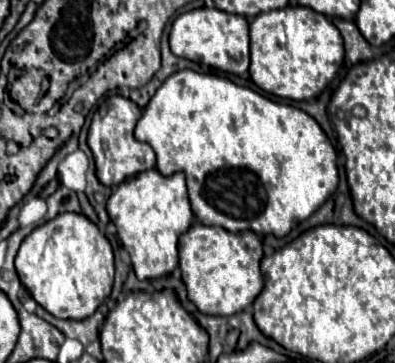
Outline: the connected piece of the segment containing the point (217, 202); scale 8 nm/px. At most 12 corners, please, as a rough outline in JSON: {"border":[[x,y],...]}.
{"border":[[177,71],[135,127],[203,225],[285,237],[337,189],[305,111]]}

